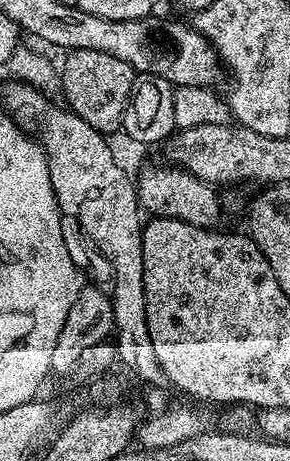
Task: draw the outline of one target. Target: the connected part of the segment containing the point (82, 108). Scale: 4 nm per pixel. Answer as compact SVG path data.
M96 49L72 51L65 57L67 59L63 61L62 67L60 63L60 83L62 79L62 95L66 98L65 106L77 113L84 121L88 121L88 125L92 125L92 129L96 129L101 135L110 137L113 136L113 131L121 132L122 118L126 112L126 106L130 104L130 95L134 92L136 82L134 68L129 63L120 61L120 57L112 57L112 53L100 53Z

